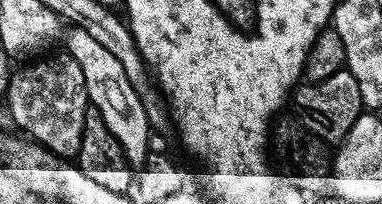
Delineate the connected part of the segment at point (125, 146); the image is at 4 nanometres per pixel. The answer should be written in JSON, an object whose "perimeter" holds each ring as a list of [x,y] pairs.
{"perimeter":[[[78,28],[68,30],[65,34],[65,38],[67,36],[65,50],[73,60],[77,60],[81,73],[85,75],[88,103],[99,113],[101,120],[105,120],[105,128],[109,128],[109,132],[113,132],[117,144],[121,144],[121,148],[125,152],[127,161],[131,163],[132,167],[141,167],[143,161],[147,159],[149,147],[152,145],[150,142],[153,131],[146,118],[146,110],[142,107],[137,92],[133,90],[133,84],[125,76],[121,62],[103,45],[97,44],[97,41],[93,40],[88,32]]]}

